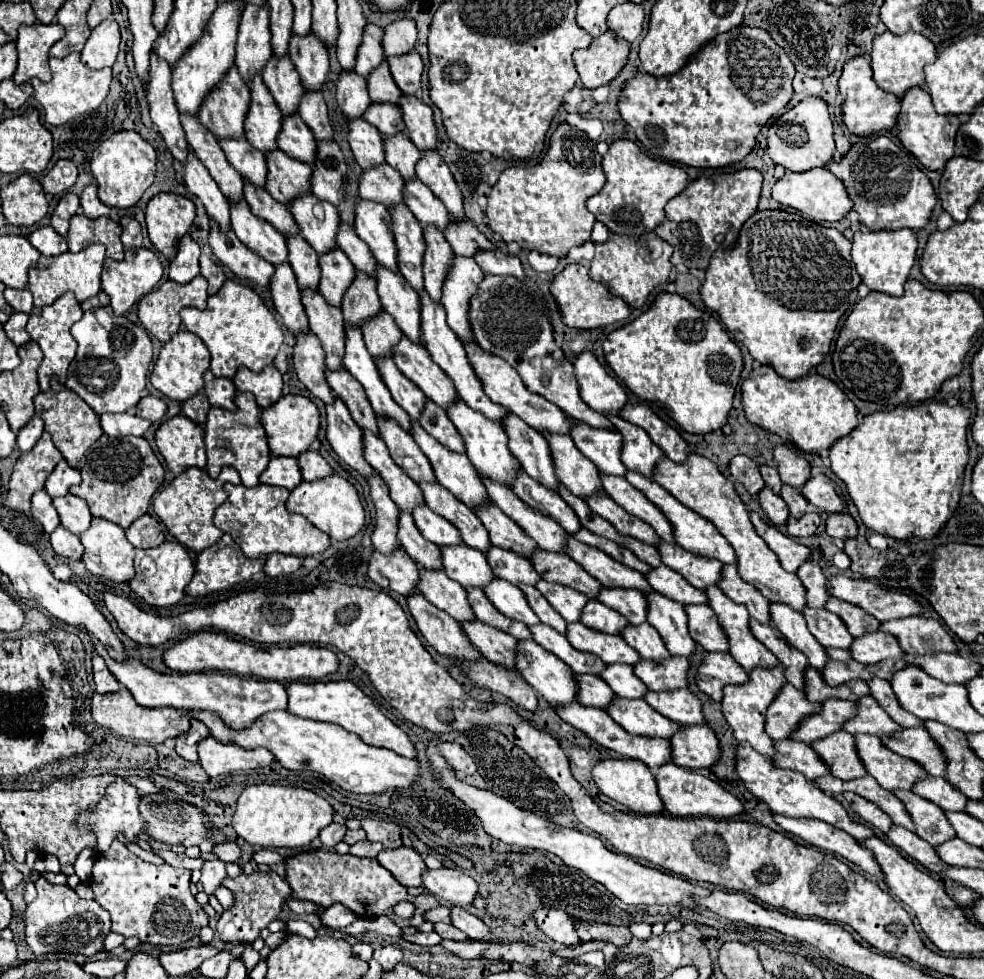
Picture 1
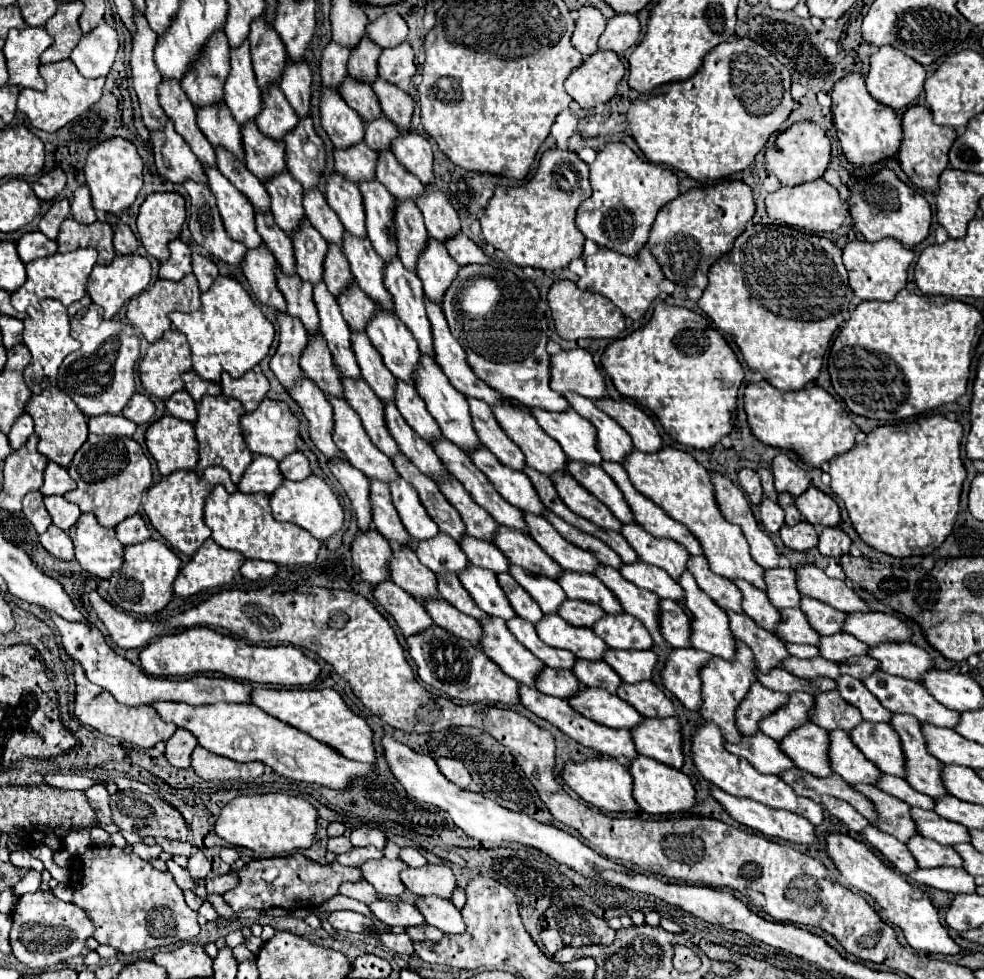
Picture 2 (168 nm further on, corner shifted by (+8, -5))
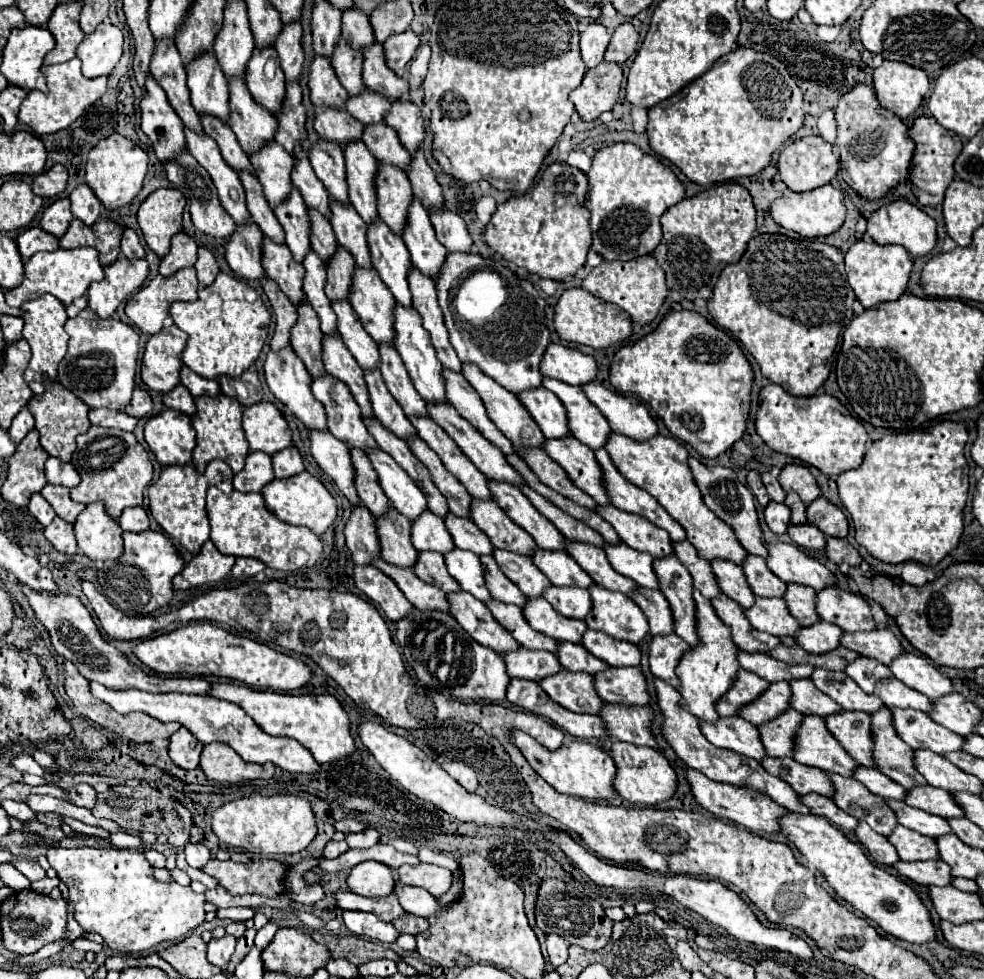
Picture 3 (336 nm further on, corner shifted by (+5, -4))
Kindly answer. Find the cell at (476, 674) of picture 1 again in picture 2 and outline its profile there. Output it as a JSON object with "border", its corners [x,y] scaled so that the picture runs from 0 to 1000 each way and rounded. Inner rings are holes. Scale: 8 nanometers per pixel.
{"border":[[[438,639],[434,646],[420,648],[414,652],[416,670],[424,680],[424,691],[440,701],[442,705],[450,707],[456,713],[464,713],[471,717],[509,717],[509,719],[527,719],[527,699],[511,688],[511,684],[495,672],[489,662],[479,660],[479,656],[471,652],[462,652],[454,648],[454,644],[446,639]]]}

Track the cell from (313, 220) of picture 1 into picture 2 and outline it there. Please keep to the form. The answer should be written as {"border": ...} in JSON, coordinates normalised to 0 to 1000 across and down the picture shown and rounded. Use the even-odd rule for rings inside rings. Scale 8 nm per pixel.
{"border":[[[296,176],[284,178],[284,182],[275,182],[275,186],[267,186],[269,194],[275,200],[275,219],[286,235],[298,239],[306,225],[310,223],[308,215],[308,190],[296,182]]]}

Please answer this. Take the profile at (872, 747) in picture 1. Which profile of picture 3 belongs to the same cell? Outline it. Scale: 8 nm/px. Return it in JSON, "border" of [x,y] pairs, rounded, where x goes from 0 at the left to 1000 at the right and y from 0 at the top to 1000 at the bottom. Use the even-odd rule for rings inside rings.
{"border":[[[827,730],[819,732],[815,745],[811,745],[811,763],[807,775],[858,794],[866,794],[872,785],[872,779],[860,769],[860,765],[856,765],[856,761],[852,761],[852,755],[846,753],[839,736]]]}

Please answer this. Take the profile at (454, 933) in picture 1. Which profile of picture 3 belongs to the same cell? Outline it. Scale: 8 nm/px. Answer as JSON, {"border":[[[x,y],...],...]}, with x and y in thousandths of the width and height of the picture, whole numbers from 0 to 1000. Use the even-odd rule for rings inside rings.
{"border":[[[413,935],[413,937],[407,937],[404,941],[400,941],[400,947],[402,947],[407,953],[425,955],[425,953],[429,953],[429,951],[435,951],[437,943],[435,943],[435,939],[431,939],[431,937]]]}

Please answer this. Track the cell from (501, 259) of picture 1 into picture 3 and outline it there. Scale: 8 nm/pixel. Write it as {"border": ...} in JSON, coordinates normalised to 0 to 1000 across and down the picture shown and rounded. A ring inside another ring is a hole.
{"border":[[[449,216],[449,218],[437,218],[437,226],[441,230],[445,246],[457,256],[457,258],[480,258],[482,246],[476,240],[474,228],[467,220]]]}

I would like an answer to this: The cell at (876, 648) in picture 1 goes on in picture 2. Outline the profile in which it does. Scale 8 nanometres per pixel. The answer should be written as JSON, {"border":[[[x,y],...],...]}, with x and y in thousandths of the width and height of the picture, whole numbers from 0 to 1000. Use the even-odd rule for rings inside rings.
{"border":[[[853,646],[853,648],[845,648],[845,650],[834,650],[834,656],[830,662],[832,662],[834,672],[838,672],[838,674],[859,676],[861,672],[881,668],[883,660],[873,656],[869,650],[865,650],[861,646]]]}

